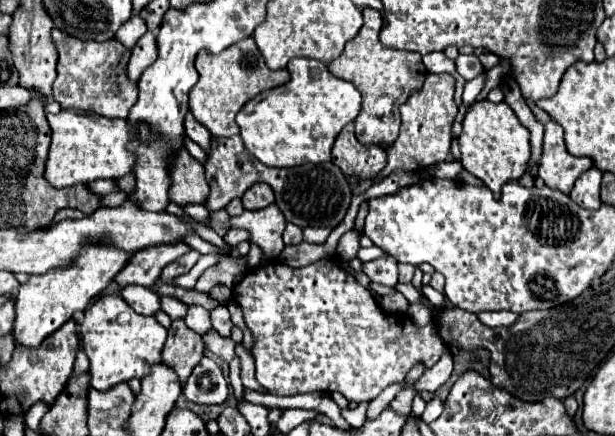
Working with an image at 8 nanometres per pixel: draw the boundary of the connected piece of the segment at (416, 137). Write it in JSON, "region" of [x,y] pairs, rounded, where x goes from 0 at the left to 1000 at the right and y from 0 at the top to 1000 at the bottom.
{"region":[[[698,167],[691,181],[691,195],[685,209],[672,213],[665,232],[652,245],[652,300],[646,323],[629,342],[629,383],[600,415],[574,415],[577,447],[600,433],[607,420],[629,406],[639,388],[662,388],[662,392],[688,392],[698,378],[707,378],[714,369],[724,369],[733,333],[733,287],[743,264],[740,241],[740,177],[730,167]]]}

